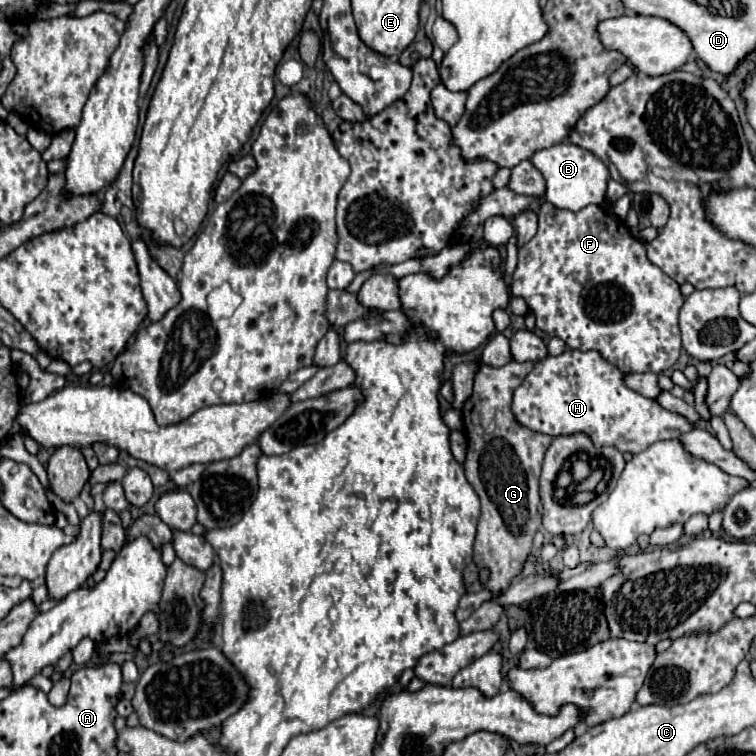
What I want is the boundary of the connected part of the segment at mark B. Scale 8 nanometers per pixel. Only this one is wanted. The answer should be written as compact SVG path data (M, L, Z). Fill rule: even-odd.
M558 143L558 145L552 145L548 149L536 151L536 155L530 161L544 175L546 201L550 201L558 209L580 211L590 203L592 205L604 203L610 173L606 169L606 165L590 151L584 151L582 147L576 147L572 143Z

